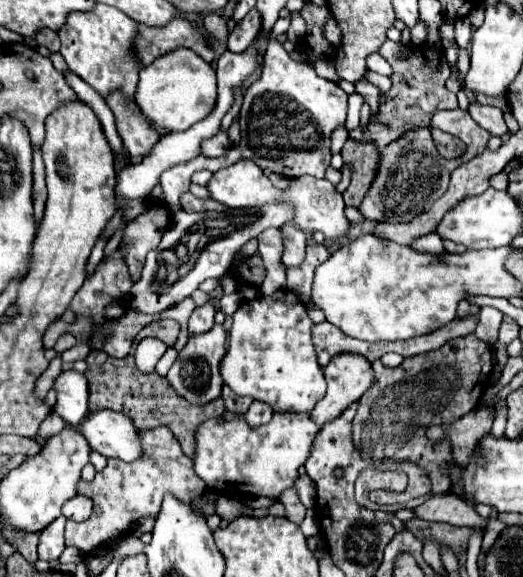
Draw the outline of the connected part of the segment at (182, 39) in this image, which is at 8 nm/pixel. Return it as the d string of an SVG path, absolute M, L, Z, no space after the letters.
M175 17L163 29L139 25L137 55L143 65L151 65L157 57L167 55L179 47L187 47L199 53L199 57L203 57L207 63L211 63L215 57L211 45L201 35L201 31L197 31L195 25L183 17Z

